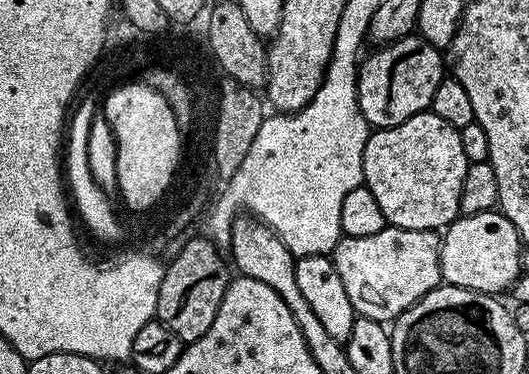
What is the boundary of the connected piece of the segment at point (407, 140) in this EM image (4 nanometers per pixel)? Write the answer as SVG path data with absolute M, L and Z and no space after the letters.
M415 114L397 126L376 128L364 149L364 181L382 207L389 226L443 231L460 214L462 180L469 160L462 152L462 136L442 116Z

